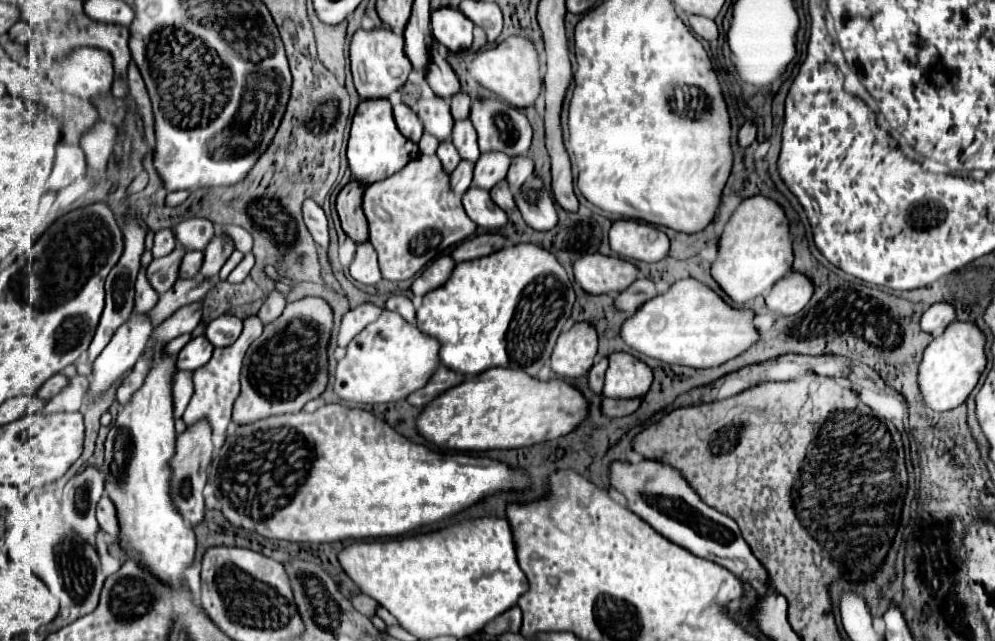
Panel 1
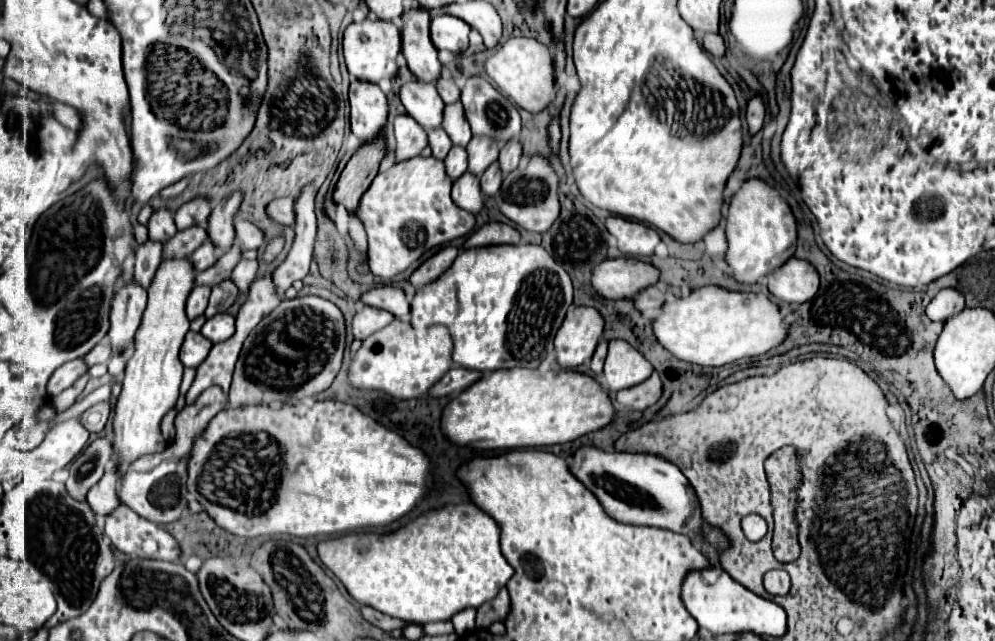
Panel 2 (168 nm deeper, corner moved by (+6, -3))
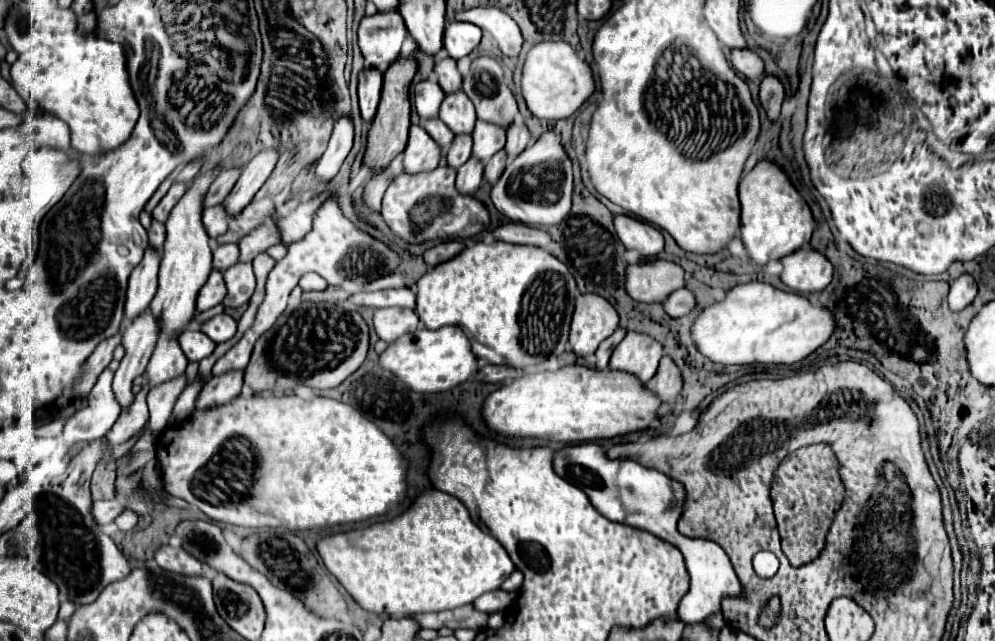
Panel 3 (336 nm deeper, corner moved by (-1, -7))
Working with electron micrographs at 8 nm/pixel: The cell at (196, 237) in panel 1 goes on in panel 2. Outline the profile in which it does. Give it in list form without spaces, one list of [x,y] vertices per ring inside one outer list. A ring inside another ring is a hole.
[[[193,199],[179,207],[175,213],[175,225],[179,231],[189,229],[193,225],[205,225],[211,213],[211,203],[207,199]]]

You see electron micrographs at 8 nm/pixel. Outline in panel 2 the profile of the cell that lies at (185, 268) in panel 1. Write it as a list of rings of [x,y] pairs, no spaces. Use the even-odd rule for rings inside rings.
[[[205,241],[195,253],[191,253],[189,261],[191,261],[191,265],[193,265],[195,271],[205,271],[205,269],[209,269],[209,267],[217,261],[215,247],[213,247],[209,241]]]

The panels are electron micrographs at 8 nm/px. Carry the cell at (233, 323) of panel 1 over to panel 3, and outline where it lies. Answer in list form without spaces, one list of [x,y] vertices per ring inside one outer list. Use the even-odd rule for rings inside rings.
[[[222,313],[222,315],[214,315],[212,319],[208,319],[206,323],[202,323],[202,333],[206,333],[214,343],[224,343],[228,339],[234,337],[236,333],[236,321]]]

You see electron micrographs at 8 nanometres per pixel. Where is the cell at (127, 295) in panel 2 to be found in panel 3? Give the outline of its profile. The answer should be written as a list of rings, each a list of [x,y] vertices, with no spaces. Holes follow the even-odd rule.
[[[148,245],[148,249],[144,251],[144,257],[142,261],[134,267],[132,275],[130,275],[130,281],[128,281],[128,295],[126,295],[126,309],[124,309],[124,317],[126,319],[136,319],[144,309],[148,309],[150,301],[154,299],[156,291],[158,291],[158,267],[160,267],[160,259],[162,259],[162,253],[152,249]]]

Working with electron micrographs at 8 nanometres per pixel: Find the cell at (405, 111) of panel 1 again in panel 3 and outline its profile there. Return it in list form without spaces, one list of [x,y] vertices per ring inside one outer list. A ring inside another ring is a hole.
[[[410,127],[410,139],[404,151],[406,173],[432,171],[438,167],[438,161],[440,161],[438,143],[422,127]]]

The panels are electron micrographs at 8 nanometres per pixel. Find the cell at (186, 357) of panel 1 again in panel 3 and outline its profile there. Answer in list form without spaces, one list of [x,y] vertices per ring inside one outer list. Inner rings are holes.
[[[188,329],[184,331],[180,337],[180,347],[184,351],[184,355],[188,357],[188,361],[202,361],[204,357],[208,357],[212,353],[212,349],[216,347],[216,343],[212,339],[208,339],[202,331],[198,329]]]

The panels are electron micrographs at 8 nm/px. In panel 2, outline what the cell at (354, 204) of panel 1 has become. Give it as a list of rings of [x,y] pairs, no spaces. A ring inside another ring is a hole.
[[[377,139],[377,143],[367,143],[365,147],[359,147],[335,185],[333,201],[337,205],[343,205],[349,213],[357,211],[363,191],[367,191],[371,179],[379,171],[381,155],[385,155],[385,147],[381,147],[383,141],[385,139]]]

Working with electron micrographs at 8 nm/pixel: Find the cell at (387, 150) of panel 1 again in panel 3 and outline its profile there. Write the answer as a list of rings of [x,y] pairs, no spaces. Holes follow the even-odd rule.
[[[362,69],[358,83],[360,111],[364,119],[374,119],[382,91],[382,73],[376,69]]]

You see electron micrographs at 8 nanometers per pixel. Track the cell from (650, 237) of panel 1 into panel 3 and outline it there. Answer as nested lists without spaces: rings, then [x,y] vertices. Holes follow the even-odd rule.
[[[616,215],[614,227],[626,249],[636,249],[644,257],[656,257],[664,249],[662,233],[644,221],[628,215]]]

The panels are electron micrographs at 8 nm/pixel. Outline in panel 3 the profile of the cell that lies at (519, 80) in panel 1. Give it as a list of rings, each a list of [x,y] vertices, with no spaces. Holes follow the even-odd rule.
[[[566,41],[538,43],[526,57],[522,75],[522,93],[528,109],[540,119],[572,117],[584,101],[594,93],[594,77],[590,65],[578,57],[576,49]]]

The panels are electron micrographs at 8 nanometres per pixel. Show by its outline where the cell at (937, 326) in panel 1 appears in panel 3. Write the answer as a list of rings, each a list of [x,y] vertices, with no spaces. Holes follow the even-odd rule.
[[[960,275],[952,285],[950,285],[950,293],[948,293],[948,303],[952,307],[952,311],[960,311],[966,305],[970,305],[974,301],[978,293],[978,285],[974,281],[972,275]]]

